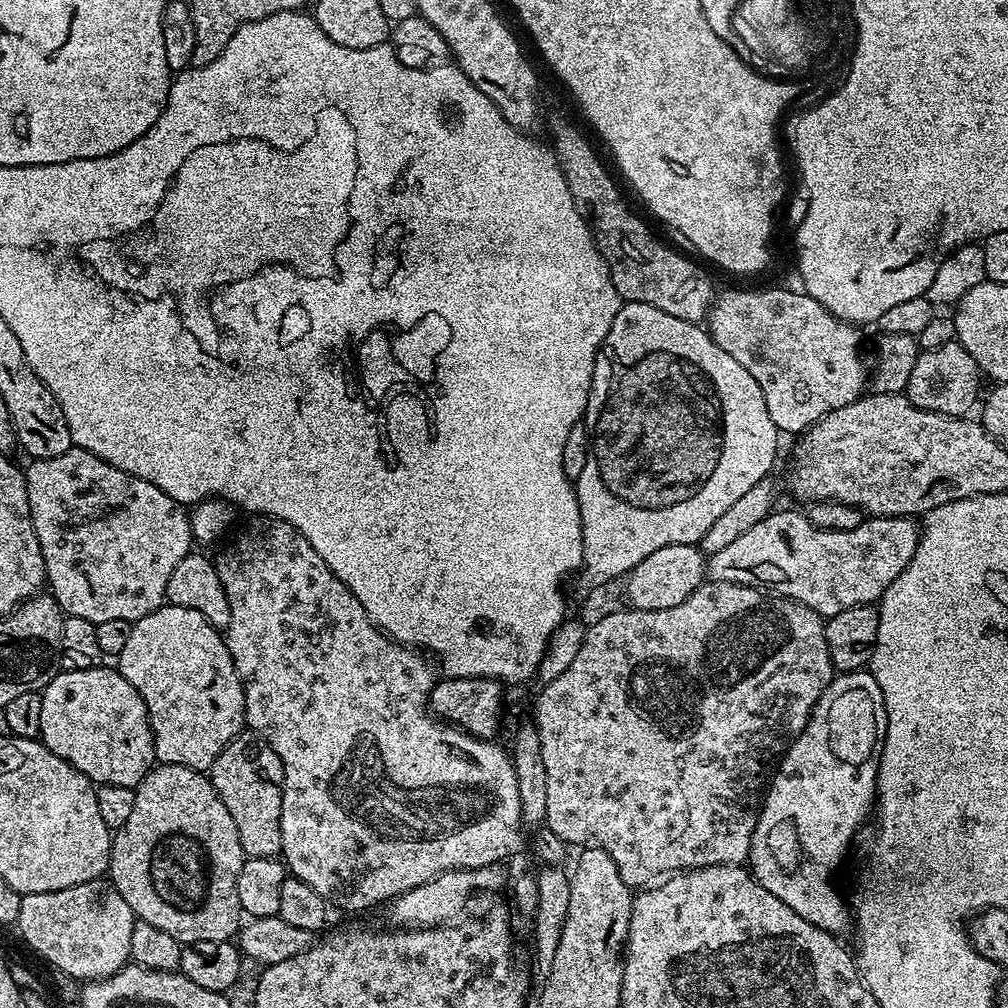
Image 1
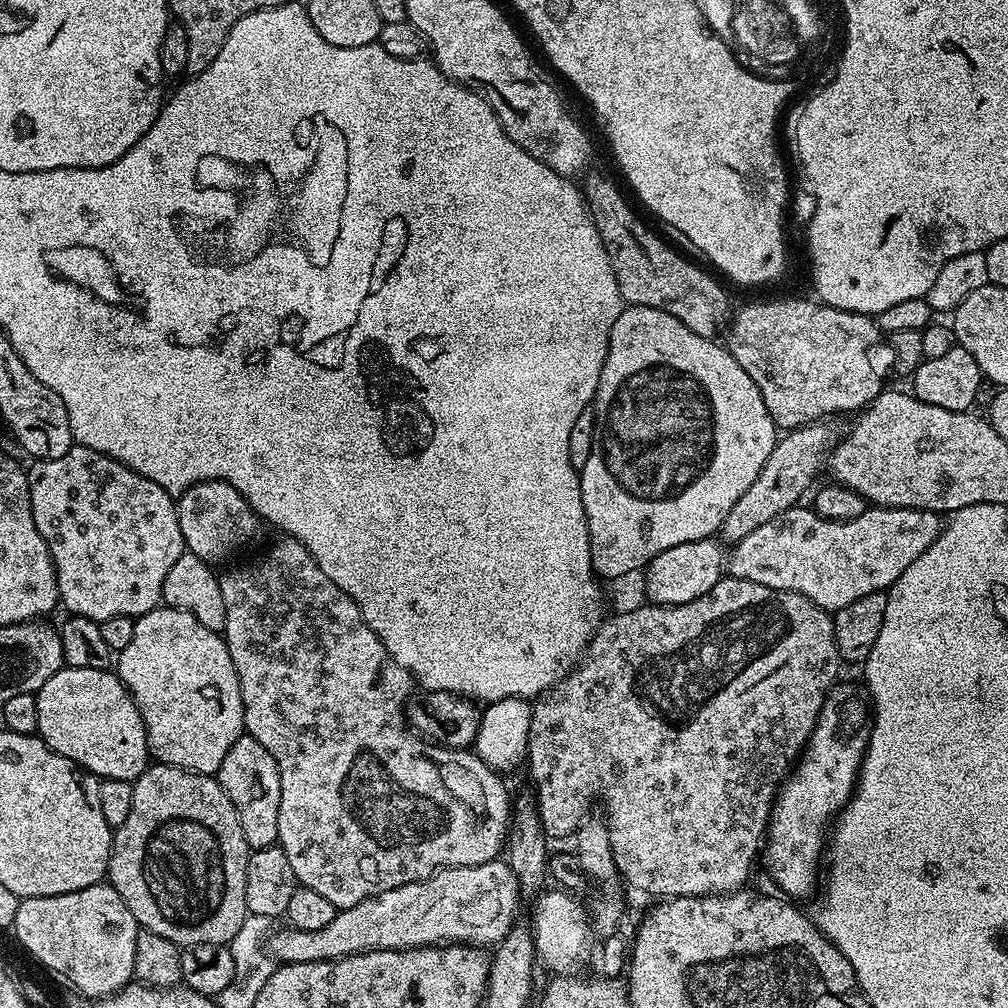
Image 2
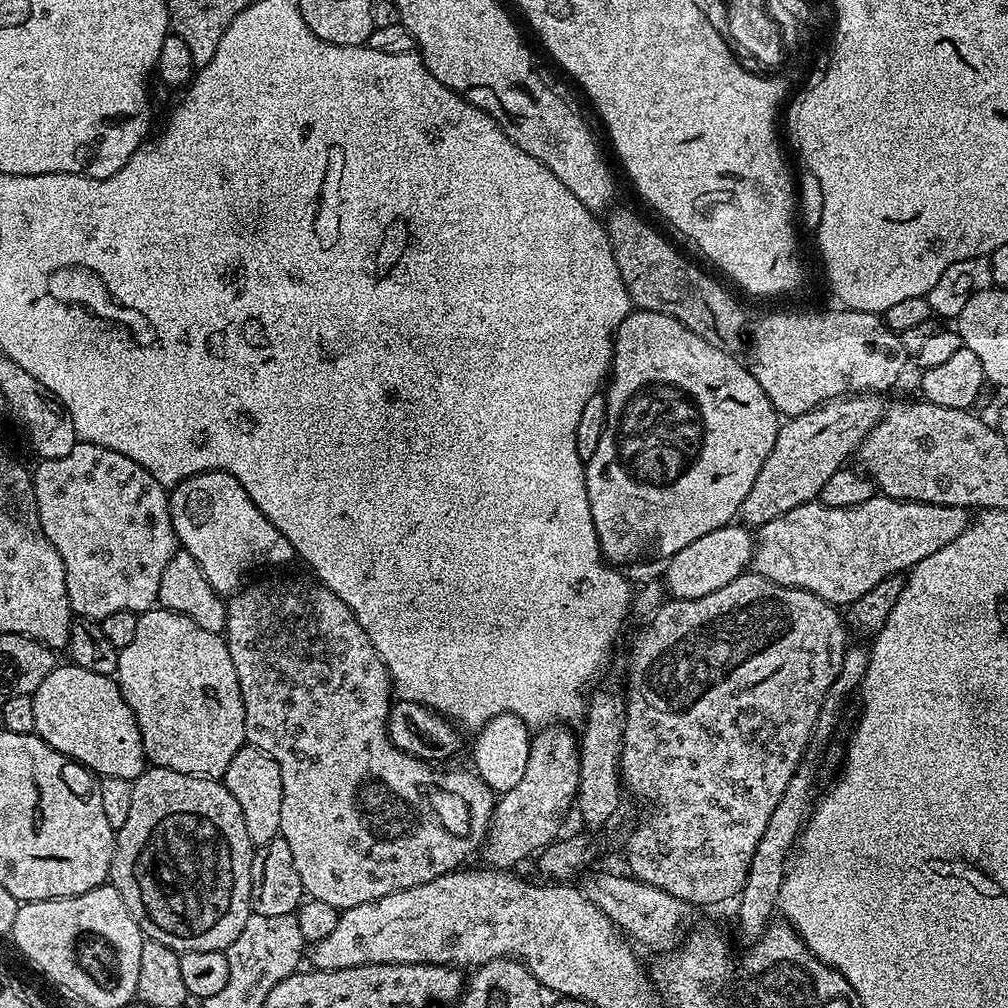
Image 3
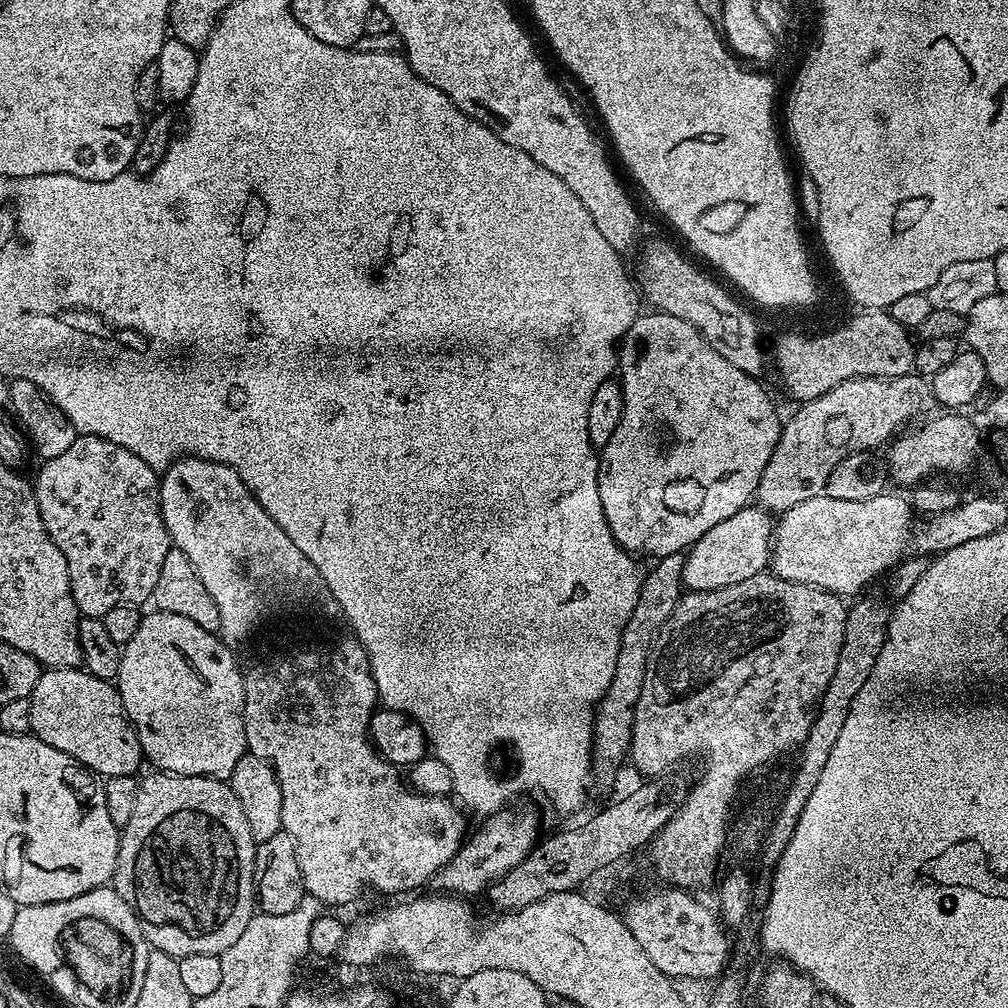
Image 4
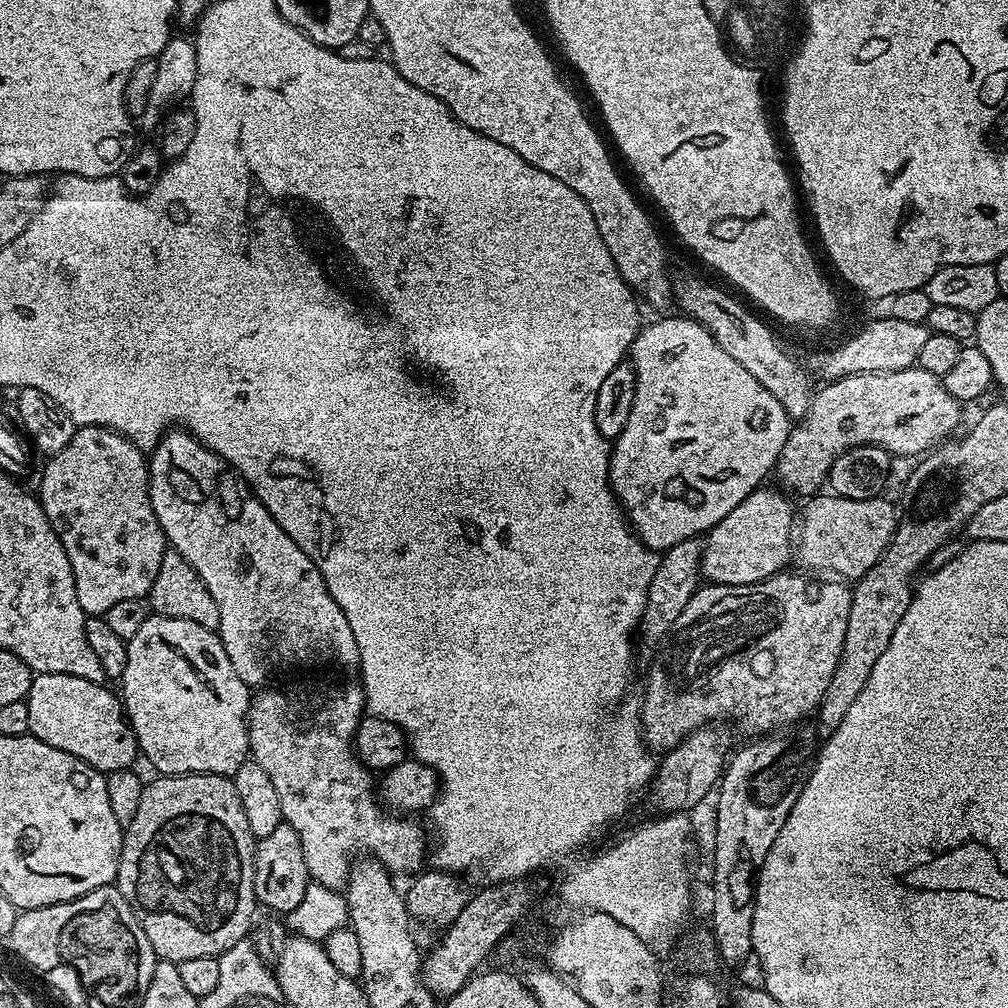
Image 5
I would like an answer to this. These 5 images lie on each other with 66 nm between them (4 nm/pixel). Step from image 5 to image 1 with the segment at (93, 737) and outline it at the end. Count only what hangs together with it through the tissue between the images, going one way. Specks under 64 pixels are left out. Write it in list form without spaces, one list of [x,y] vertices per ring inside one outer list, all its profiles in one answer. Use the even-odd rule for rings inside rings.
[[[108,667],[57,672],[56,677],[40,692],[42,726],[39,739],[54,754],[58,754],[58,758],[70,762],[70,766],[86,774],[93,784],[135,788],[157,763],[152,727],[142,702],[142,694],[138,694],[138,690],[134,690],[134,686],[130,686],[130,682],[126,682],[126,678],[115,667]]]

